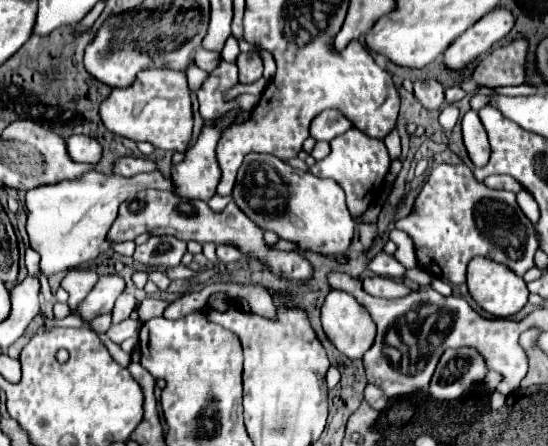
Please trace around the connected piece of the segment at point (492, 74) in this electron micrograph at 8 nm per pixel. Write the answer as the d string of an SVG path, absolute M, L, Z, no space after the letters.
M514 40L508 46L496 48L482 62L478 62L472 70L472 78L478 84L486 84L492 88L524 84L526 58L528 58L528 40Z

